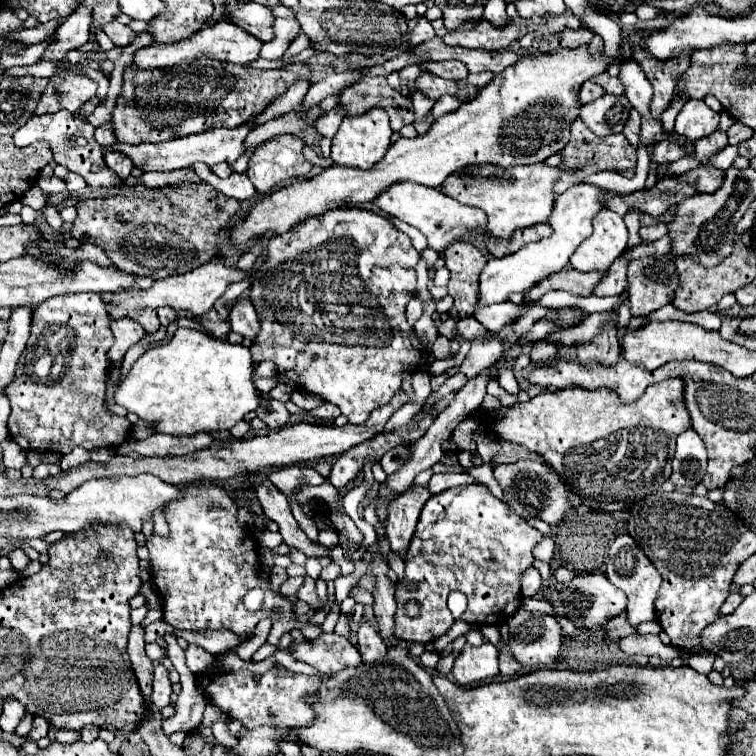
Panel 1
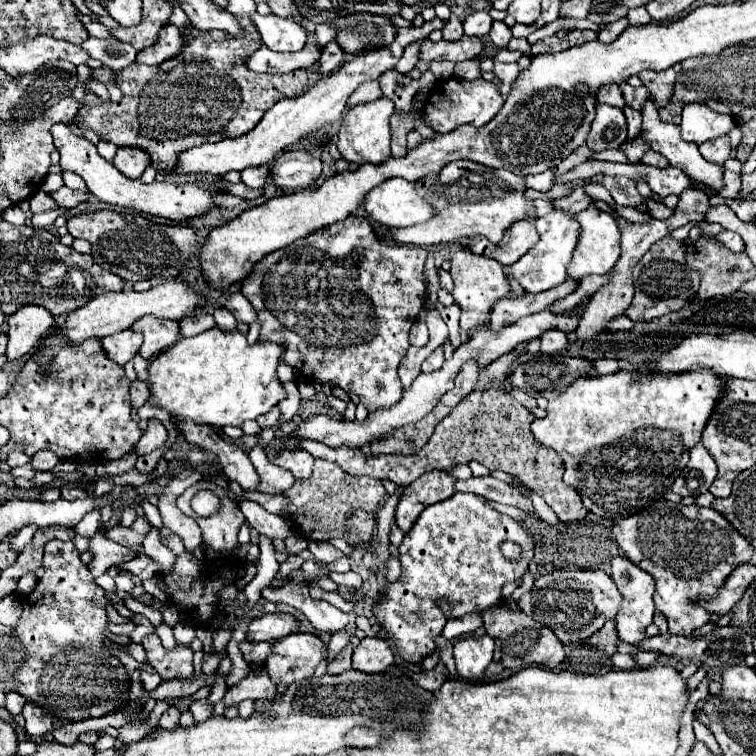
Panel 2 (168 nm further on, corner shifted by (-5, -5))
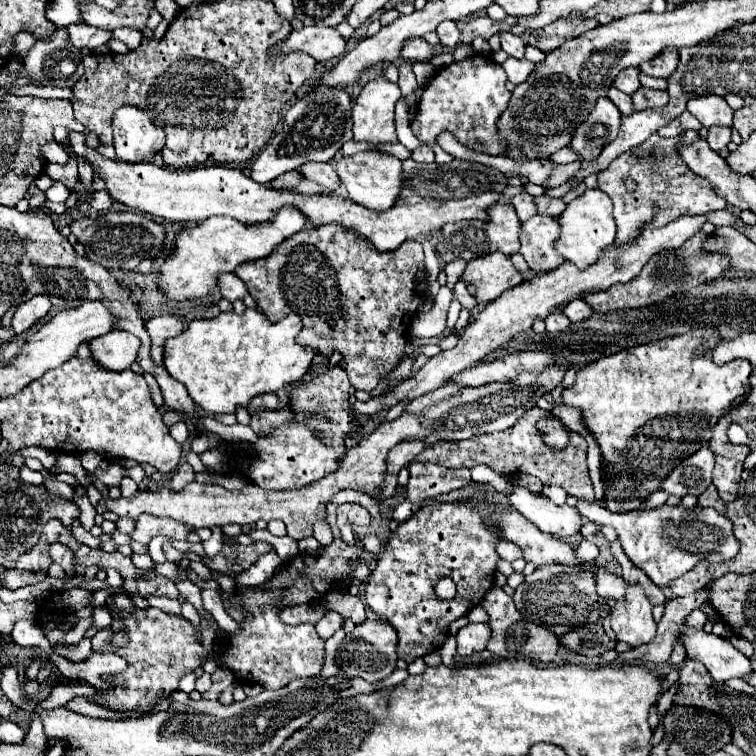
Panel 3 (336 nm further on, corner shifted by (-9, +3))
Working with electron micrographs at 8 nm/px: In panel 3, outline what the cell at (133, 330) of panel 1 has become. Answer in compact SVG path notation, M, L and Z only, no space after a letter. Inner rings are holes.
M112 330L90 342L92 356L108 370L126 370L136 360L140 340L124 330Z

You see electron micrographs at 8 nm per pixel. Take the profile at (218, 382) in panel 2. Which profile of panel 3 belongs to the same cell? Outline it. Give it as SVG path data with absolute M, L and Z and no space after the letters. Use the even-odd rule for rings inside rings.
M246 308L240 316L222 312L212 320L192 320L188 330L166 340L164 368L186 386L204 412L234 414L236 408L246 408L254 396L288 388L308 372L316 352L294 342L300 328L298 314L288 314L282 322L272 324L254 308Z

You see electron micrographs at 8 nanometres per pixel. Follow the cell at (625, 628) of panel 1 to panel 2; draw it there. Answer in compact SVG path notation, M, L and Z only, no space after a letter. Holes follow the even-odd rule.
M614 620L604 622L604 626L592 634L588 640L584 640L586 644L604 650L608 656L612 656L616 652L616 644L618 644L618 636L616 636L616 628L614 628Z

